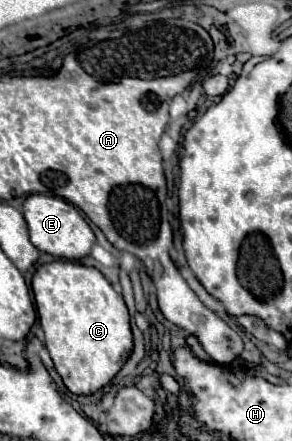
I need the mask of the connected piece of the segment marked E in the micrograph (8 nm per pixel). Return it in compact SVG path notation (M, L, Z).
M29 194L23 202L23 216L29 226L29 238L31 242L51 256L59 256L65 260L79 260L91 252L91 246L95 244L95 234L89 228L89 224L83 220L83 216L77 212L77 208L57 196L43 196L43 194Z

